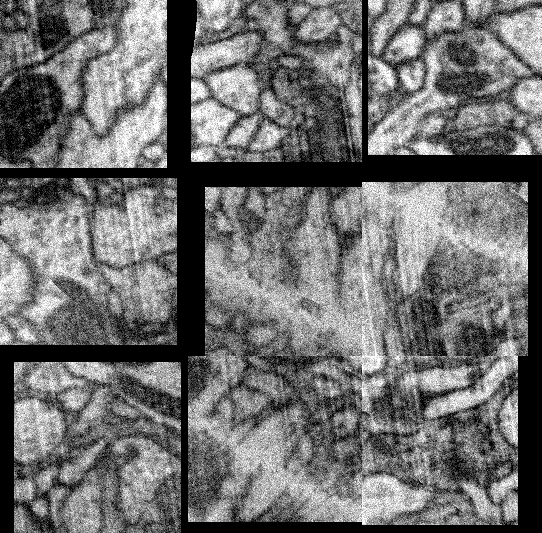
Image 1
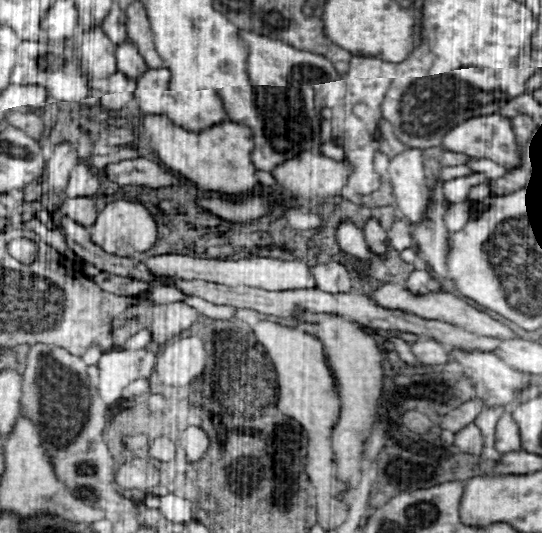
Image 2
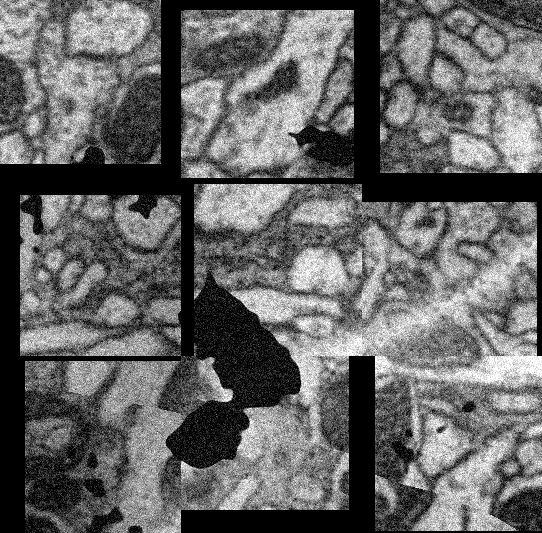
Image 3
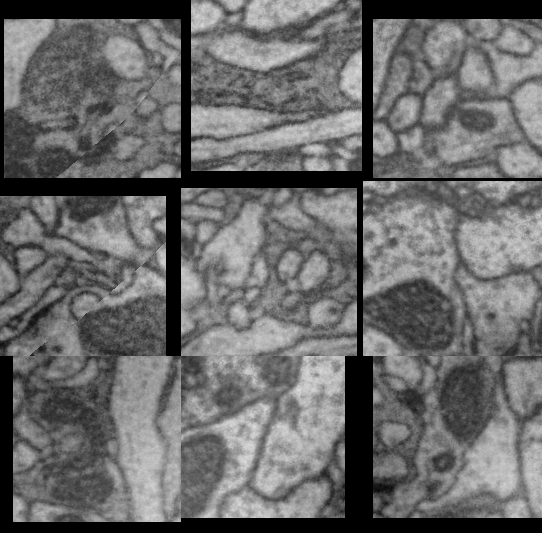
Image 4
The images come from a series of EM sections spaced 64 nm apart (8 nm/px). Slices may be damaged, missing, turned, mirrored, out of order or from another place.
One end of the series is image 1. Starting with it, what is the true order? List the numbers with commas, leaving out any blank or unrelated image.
1, 4, 2, 3

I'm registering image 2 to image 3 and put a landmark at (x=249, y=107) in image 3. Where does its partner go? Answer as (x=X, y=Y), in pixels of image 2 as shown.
(x=227, y=64)

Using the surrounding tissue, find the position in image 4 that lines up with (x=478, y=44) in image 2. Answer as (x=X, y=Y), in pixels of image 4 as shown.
(x=407, y=257)

